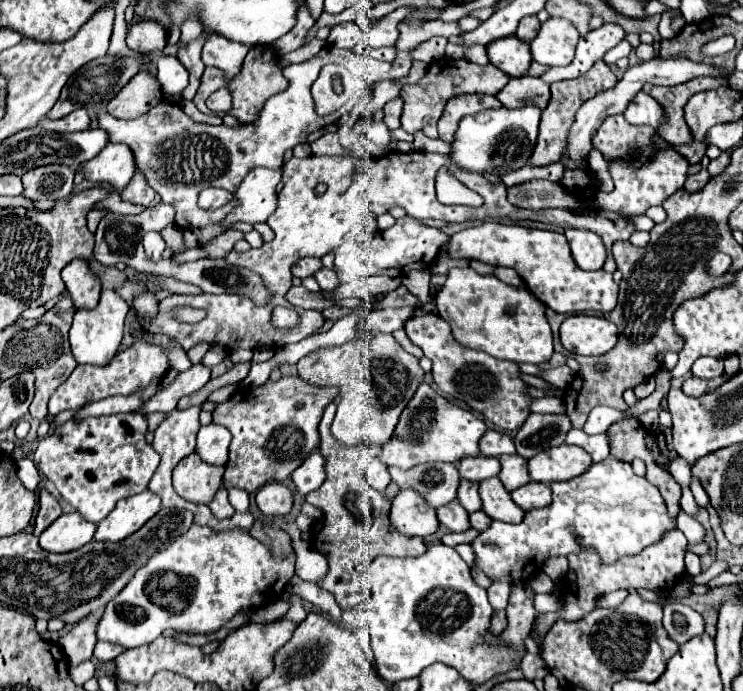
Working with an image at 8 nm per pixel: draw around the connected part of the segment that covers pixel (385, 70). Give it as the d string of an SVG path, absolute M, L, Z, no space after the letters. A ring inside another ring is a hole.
M430 20L430 22L418 22L418 24L398 24L400 38L396 42L396 60L394 62L382 62L370 56L358 56L356 52L350 50L340 50L336 46L326 46L322 48L314 58L302 62L302 64L290 64L282 72L288 78L288 88L276 96L272 96L256 122L250 124L240 124L236 128L230 126L208 126L208 124L198 124L190 120L180 104L176 102L160 102L152 112L136 118L136 120L118 120L110 116L108 112L98 114L98 124L102 130L108 132L108 142L122 142L122 128L126 144L132 148L136 170L140 170L148 182L150 188L154 188L160 196L162 202L172 204L176 208L176 224L180 228L188 226L208 226L214 224L216 220L222 220L228 212L230 206L222 206L214 212L202 210L198 206L198 194L204 188L226 188L226 190L236 190L240 180L254 170L256 166L269 166L280 168L284 152L294 148L296 144L312 144L318 138L322 138L326 132L338 130L344 122L348 122L345 116L353 116L351 113L361 112L363 119L371 118L372 114L366 113L369 102L373 98L372 86L380 80L394 80L408 76L410 66L414 58L410 52L418 48L422 42L434 38L434 36L460 36L464 34L458 22L444 22L444 20ZM353 63L353 99L348 99L334 114L330 116L318 116L314 112L312 104L312 94L310 86L318 78L318 72L324 64L352 64Z

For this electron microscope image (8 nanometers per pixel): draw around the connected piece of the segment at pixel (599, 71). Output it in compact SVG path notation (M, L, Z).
M600 60L596 62L586 74L574 78L574 80L562 80L562 82L554 82L552 88L552 98L546 106L546 110L542 112L542 120L540 120L540 134L538 134L538 142L536 148L530 156L530 164L532 166L548 166L560 160L560 152L564 152L564 140L566 140L566 130L572 126L574 114L580 108L580 104L584 104L586 100L594 98L596 94L610 90L616 86L616 76L610 72L610 68Z

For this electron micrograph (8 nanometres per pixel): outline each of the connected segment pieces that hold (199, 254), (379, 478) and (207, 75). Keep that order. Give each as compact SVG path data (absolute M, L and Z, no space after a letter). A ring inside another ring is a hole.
M194 248L189 249L184 254L180 254L180 256L174 256L172 260L176 260L176 262L188 262L204 258L207 258L206 252L202 248Z
M378 458L366 468L366 480L372 488L376 488L378 492L384 492L386 486L390 484L390 474L388 474L388 466L384 466Z
M206 68L204 74L202 74L202 84L194 96L194 104L198 106L200 112L204 114L210 114L208 111L208 106L204 104L206 98L216 92L220 86L226 86L226 80L224 80L224 74L218 70L218 68Z

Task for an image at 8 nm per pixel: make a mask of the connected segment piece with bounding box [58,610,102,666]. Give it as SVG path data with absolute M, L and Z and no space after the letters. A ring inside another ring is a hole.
M102 610L88 614L84 620L80 620L66 636L62 636L58 640L58 644L62 646L62 650L66 652L70 666L76 666L88 658L92 658L92 650L96 640L96 630L98 630L98 622L102 618Z

